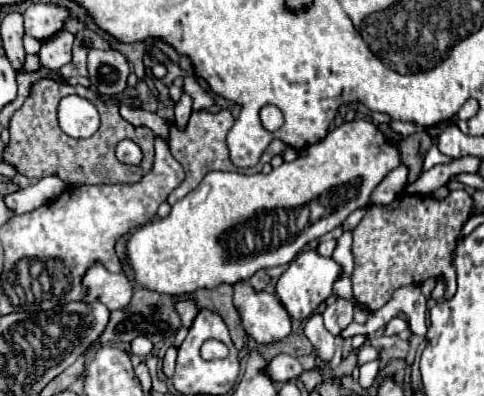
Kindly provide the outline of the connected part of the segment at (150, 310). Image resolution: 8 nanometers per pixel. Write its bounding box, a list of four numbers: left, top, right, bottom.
[97,289,181,343]

